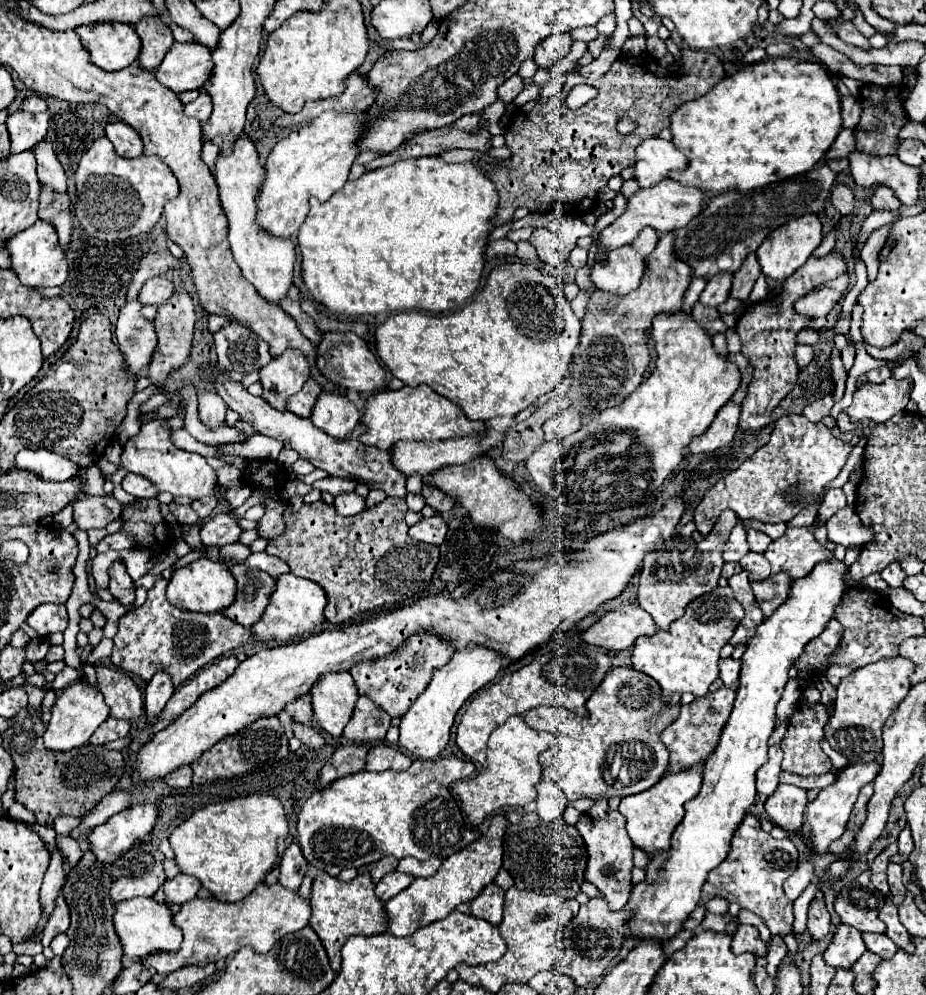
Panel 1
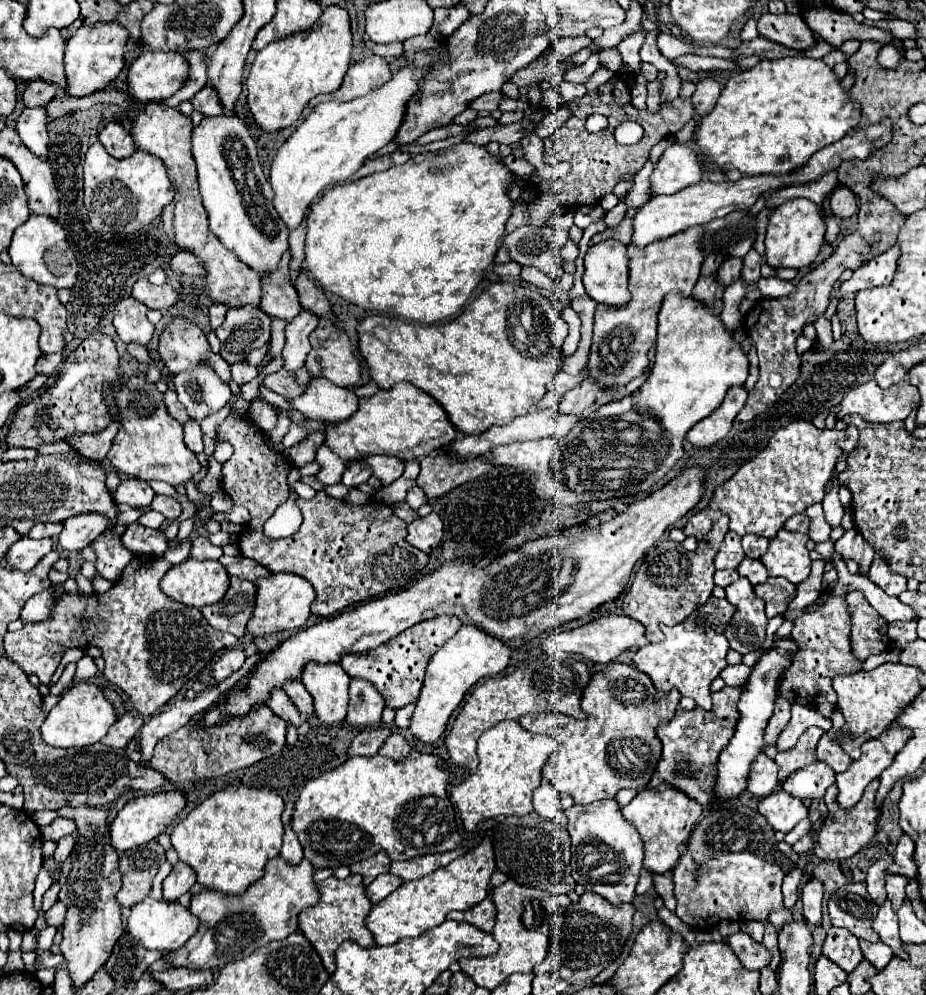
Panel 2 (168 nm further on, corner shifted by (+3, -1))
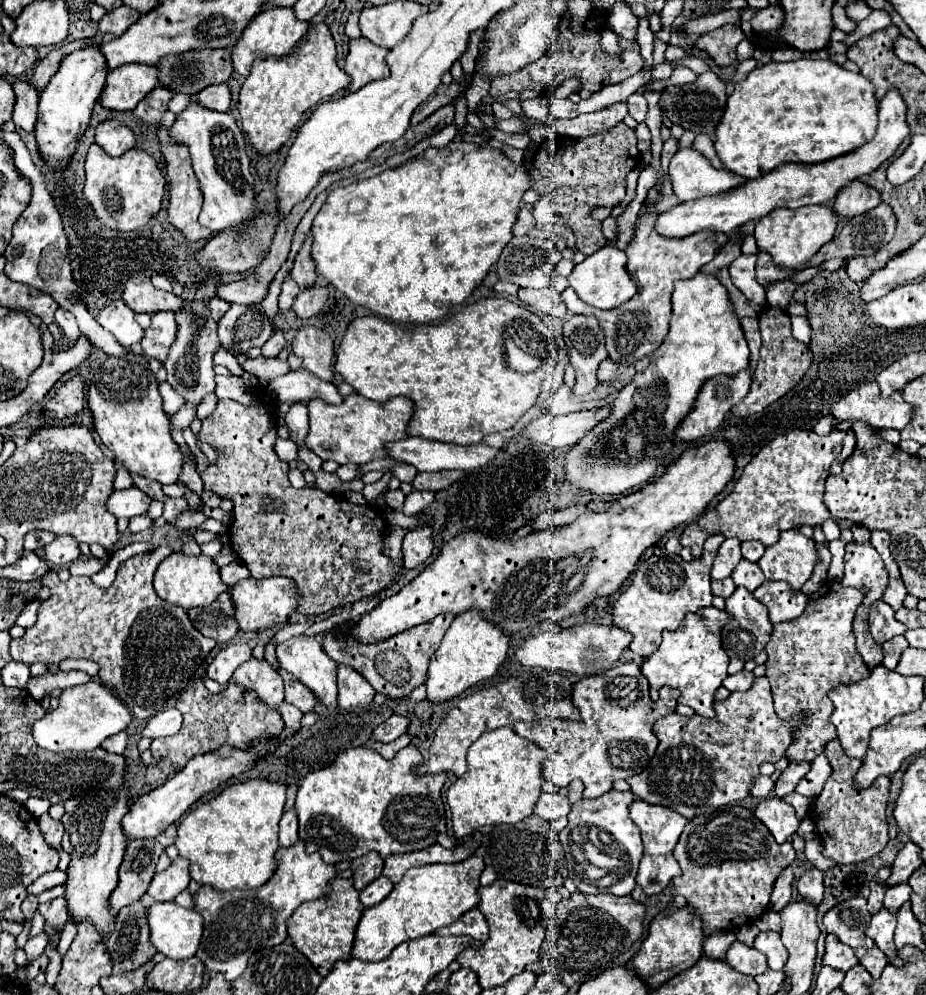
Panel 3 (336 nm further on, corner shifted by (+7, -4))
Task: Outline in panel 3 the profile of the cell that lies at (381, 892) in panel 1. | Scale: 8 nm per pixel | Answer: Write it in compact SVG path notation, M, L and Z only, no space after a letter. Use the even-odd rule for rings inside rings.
M380 876L380 878L376 878L368 888L364 888L364 890L360 892L360 902L362 902L366 908L376 906L378 902L382 902L382 900L392 892L392 888L394 888L394 884L392 884L386 876Z

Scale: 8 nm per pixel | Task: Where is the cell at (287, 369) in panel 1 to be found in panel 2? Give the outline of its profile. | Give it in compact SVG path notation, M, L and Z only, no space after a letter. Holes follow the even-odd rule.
M302 309L300 315L296 315L296 319L292 319L292 323L288 323L286 327L286 345L282 351L284 357L284 369L294 373L296 369L304 367L306 355L310 351L310 341L308 335L316 329L320 317L314 315L312 311Z

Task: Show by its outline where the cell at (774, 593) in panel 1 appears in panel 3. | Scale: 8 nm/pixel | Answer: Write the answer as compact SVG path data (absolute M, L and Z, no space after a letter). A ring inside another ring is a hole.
M764 582L754 590L754 596L768 608L772 624L798 618L808 602L806 594L784 586L784 582Z

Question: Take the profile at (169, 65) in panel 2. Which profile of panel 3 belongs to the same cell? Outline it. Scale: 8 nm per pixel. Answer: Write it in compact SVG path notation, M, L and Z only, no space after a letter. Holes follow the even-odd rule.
M124 64L108 72L102 106L110 110L134 110L138 102L160 86L156 66Z

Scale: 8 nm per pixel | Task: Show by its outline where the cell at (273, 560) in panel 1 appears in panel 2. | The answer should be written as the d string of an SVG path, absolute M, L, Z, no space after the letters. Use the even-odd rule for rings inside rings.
M238 557L238 561L228 567L228 573L238 577L238 579L246 579L246 581L256 581L258 577L270 575L264 567L260 567L260 563L252 561L252 559L246 559L246 557Z

